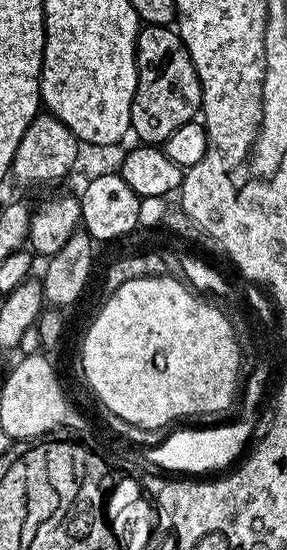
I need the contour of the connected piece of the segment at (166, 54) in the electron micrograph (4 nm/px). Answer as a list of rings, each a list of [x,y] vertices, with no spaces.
[[[144,24],[136,39],[136,89],[134,102],[130,110],[132,119],[131,131],[136,132],[137,141],[148,146],[160,146],[164,141],[186,122],[197,119],[202,108],[202,86],[198,78],[198,70],[194,70],[194,62],[190,58],[190,50],[182,42],[179,31],[162,24]]]

